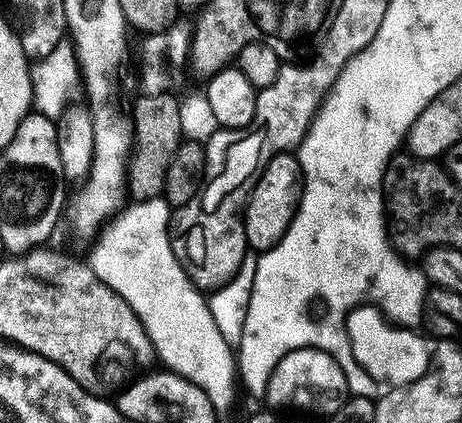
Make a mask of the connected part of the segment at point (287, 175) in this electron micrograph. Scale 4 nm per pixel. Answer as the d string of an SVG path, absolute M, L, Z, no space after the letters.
M295 152L279 153L268 160L244 207L244 230L249 250L272 249L282 239L282 235L286 235L294 215L300 210L303 190L304 172Z

